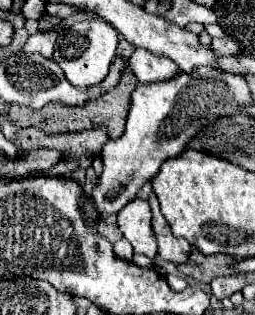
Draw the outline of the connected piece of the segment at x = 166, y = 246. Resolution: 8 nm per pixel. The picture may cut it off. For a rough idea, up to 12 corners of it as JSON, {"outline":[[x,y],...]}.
{"outline":[[154,193],[152,231],[158,255],[170,263],[184,263],[190,253],[186,239],[176,239],[160,211]]}

